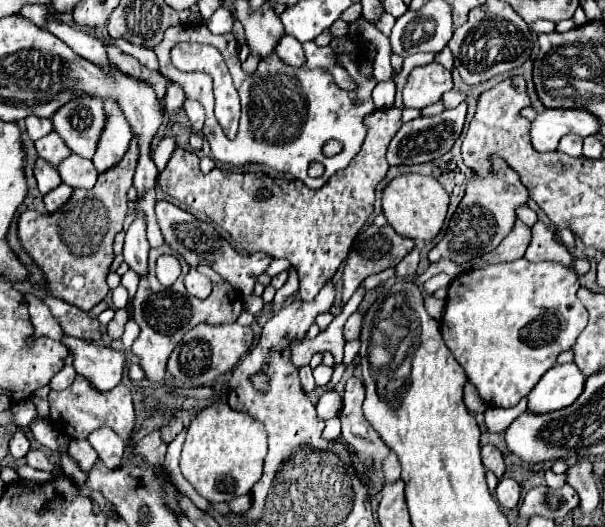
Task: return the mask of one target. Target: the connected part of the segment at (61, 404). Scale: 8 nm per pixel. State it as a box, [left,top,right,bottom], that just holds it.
[49,375,135,443]

